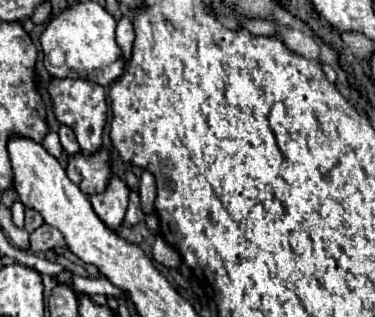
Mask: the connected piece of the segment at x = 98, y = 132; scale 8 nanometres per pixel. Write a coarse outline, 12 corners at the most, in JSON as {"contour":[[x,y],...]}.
{"contour":[[52,78],[48,94],[58,122],[80,150],[102,146],[106,92],[92,80]]}

